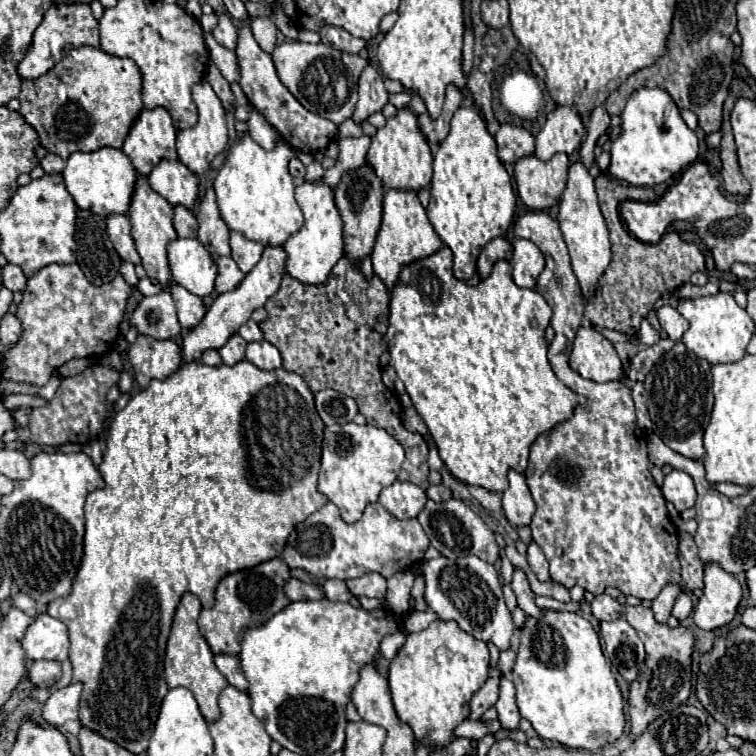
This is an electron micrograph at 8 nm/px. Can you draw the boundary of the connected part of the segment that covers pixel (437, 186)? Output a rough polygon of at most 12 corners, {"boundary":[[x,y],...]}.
{"boundary":[[476,107],[434,155],[428,219],[472,279],[516,195]]}

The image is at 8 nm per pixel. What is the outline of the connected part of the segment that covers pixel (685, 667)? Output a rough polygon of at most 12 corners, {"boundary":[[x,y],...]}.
{"boundary":[[598,595],[598,621],[628,619],[646,647],[630,685],[630,729],[690,695],[694,637],[652,609]]}

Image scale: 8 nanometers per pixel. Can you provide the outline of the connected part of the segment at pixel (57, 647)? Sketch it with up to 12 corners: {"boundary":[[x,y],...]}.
{"boundary":[[40,613],[22,647],[28,659],[68,659],[68,627]]}

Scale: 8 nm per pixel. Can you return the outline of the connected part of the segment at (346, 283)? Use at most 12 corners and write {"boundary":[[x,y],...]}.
{"boundary":[[342,257],[320,287],[284,275],[264,337],[310,391],[358,403],[428,489],[428,445],[380,377],[390,297]]}

